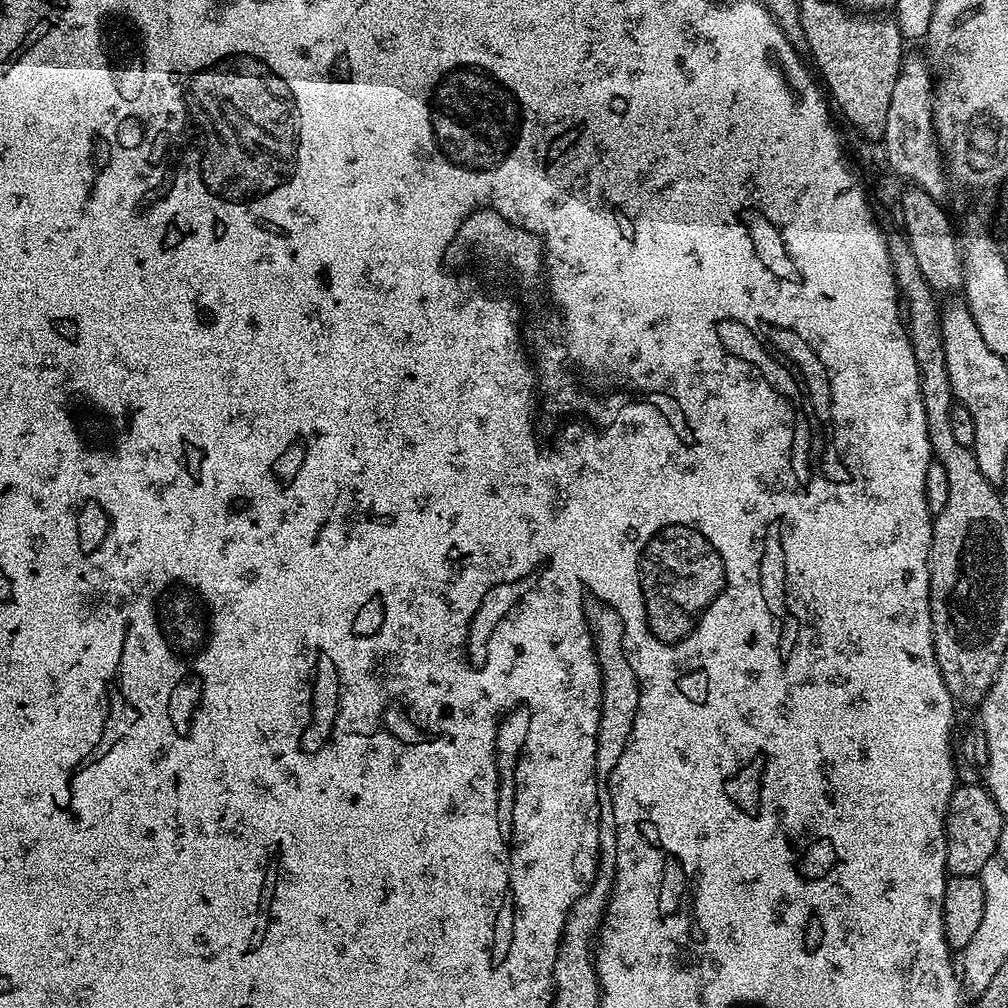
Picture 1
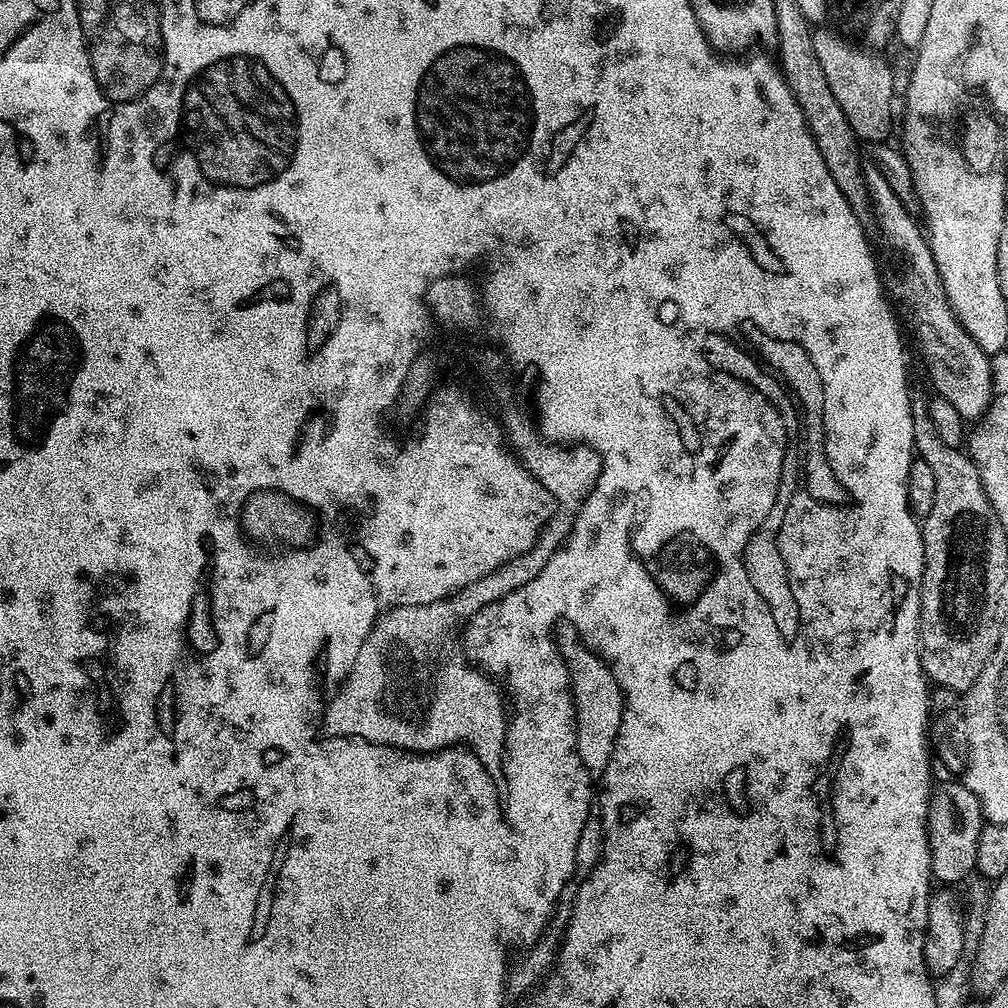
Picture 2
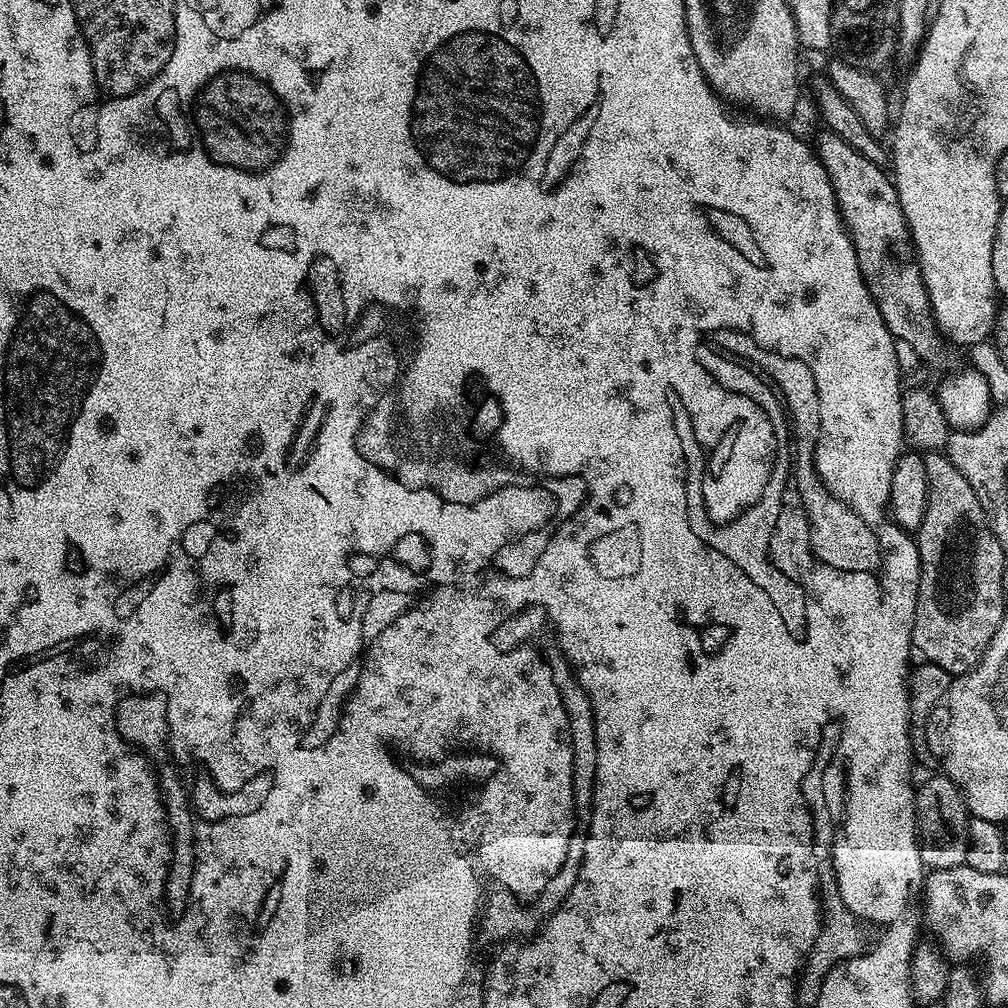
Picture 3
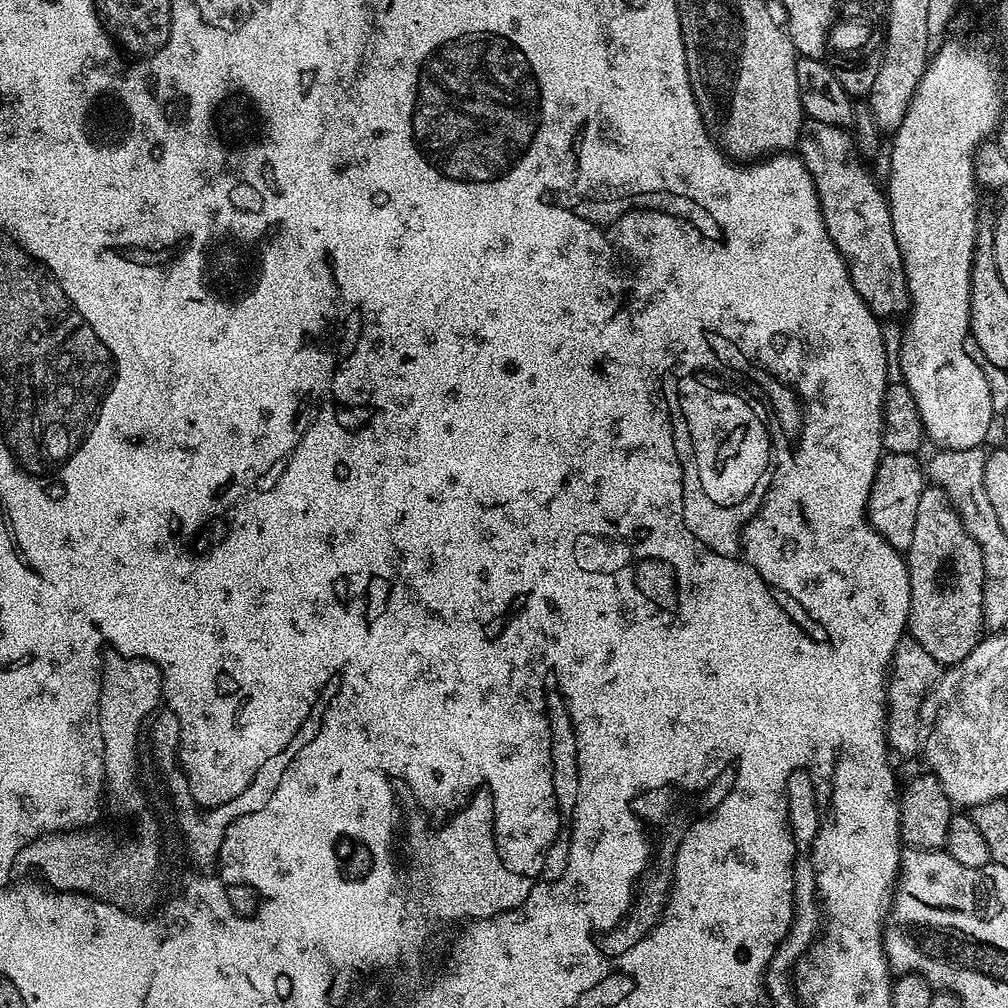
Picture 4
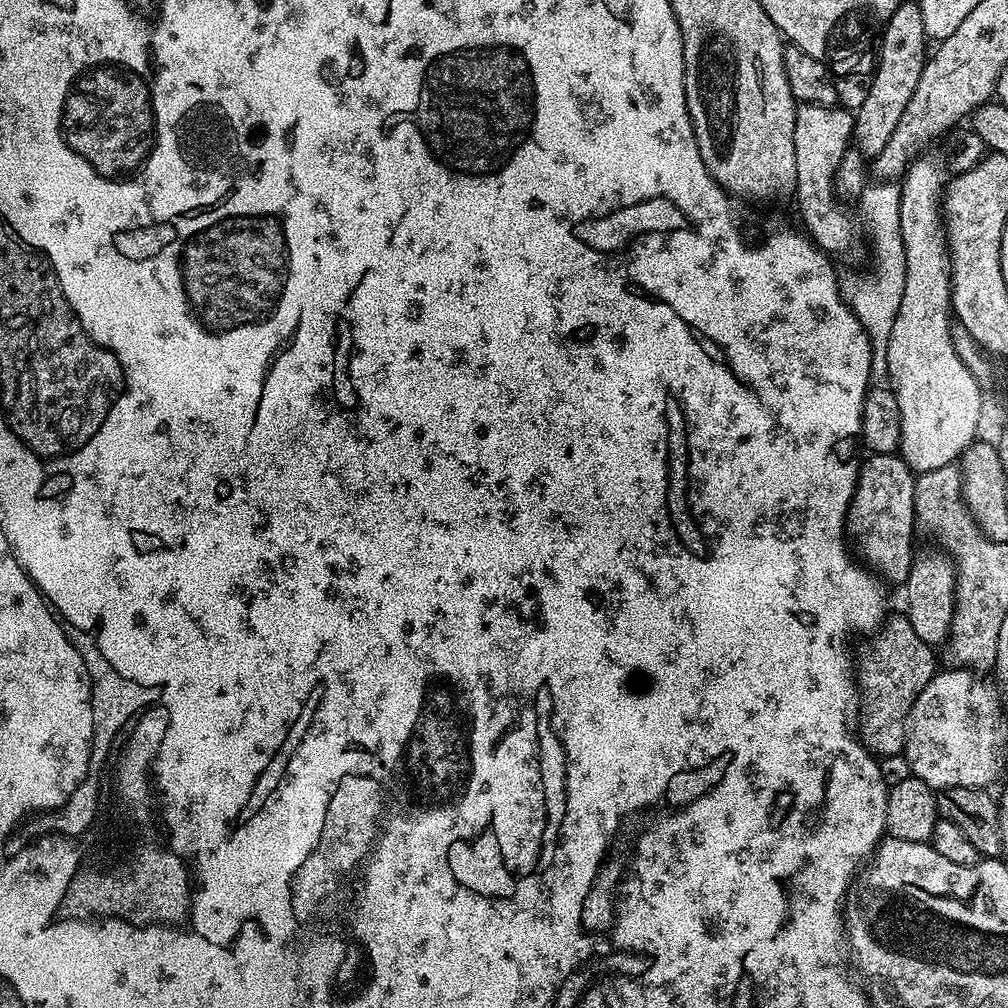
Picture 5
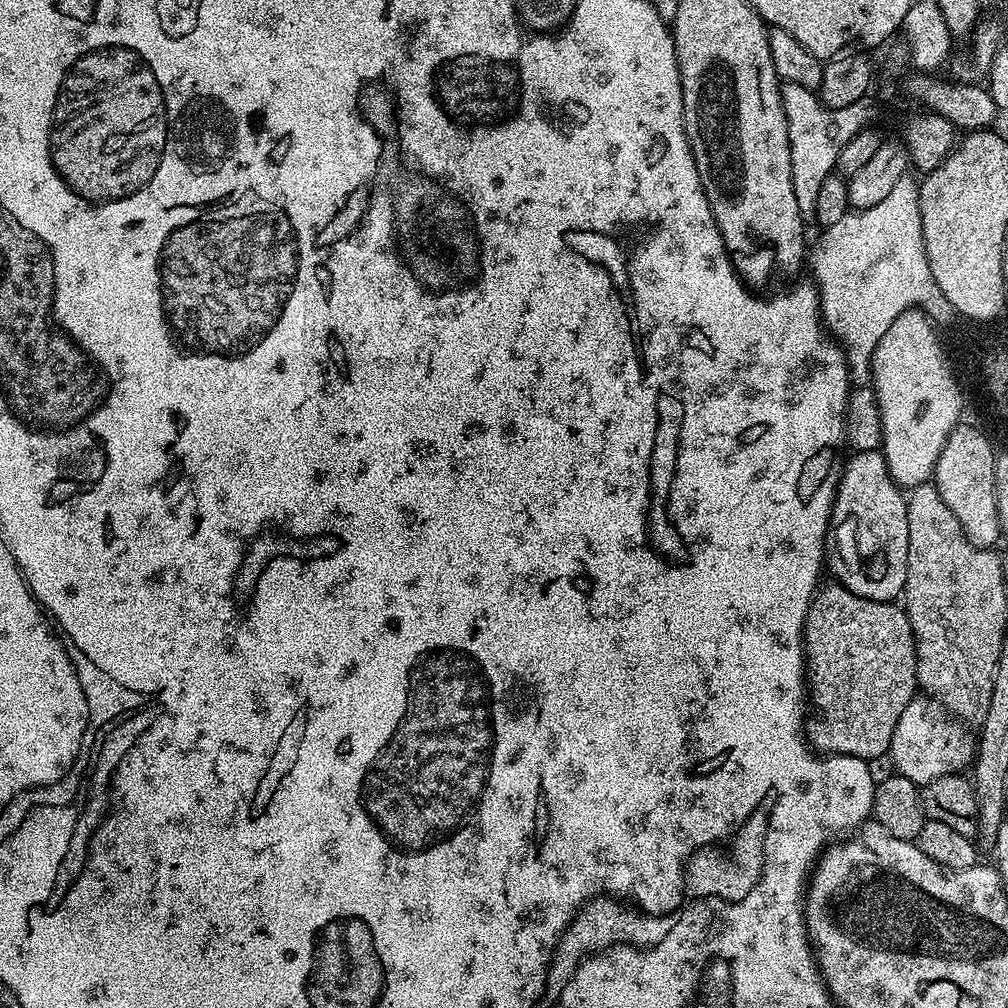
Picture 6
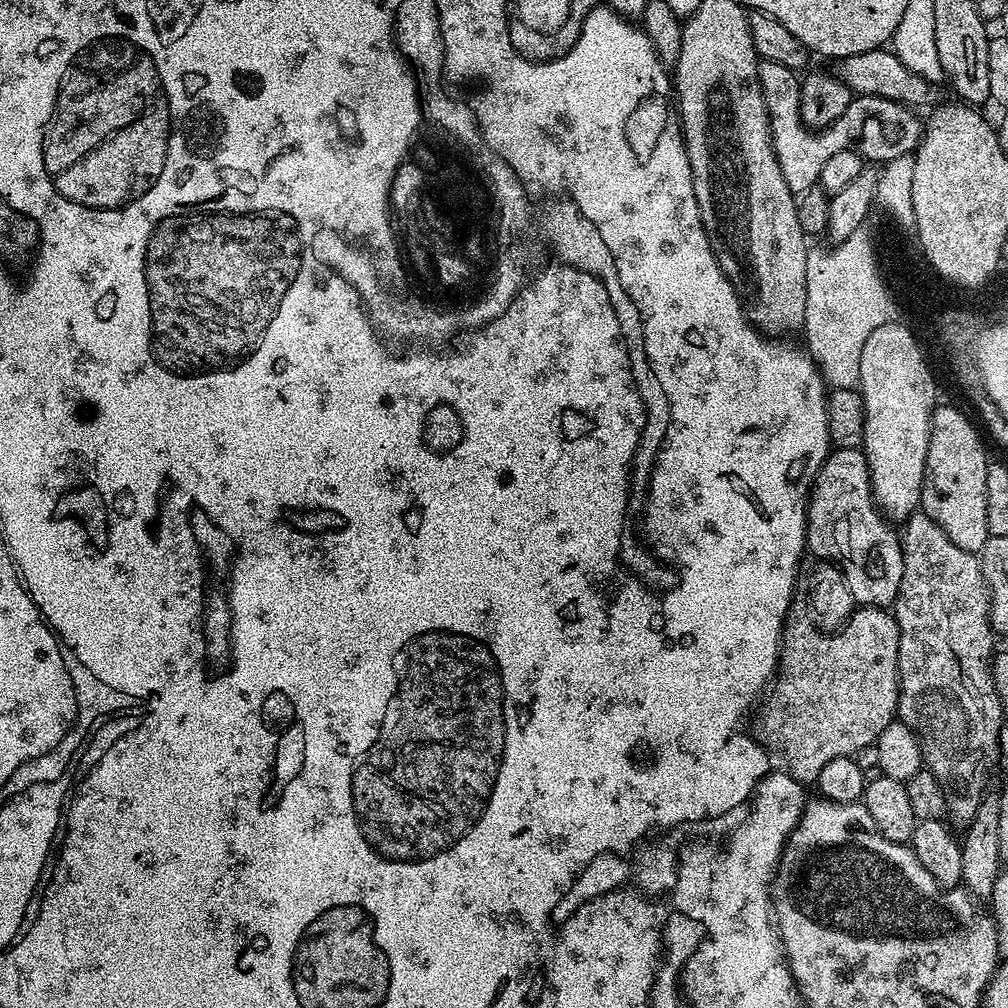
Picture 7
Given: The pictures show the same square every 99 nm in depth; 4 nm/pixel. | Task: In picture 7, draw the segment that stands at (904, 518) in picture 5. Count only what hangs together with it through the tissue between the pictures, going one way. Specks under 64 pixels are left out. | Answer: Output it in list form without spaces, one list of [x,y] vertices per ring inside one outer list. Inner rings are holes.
[[[832,448],[829,451],[826,462],[820,468],[819,474],[816,476],[816,481],[812,483],[812,490],[808,494],[808,521],[806,522],[806,548],[809,553],[813,552],[817,556],[817,561],[827,562],[836,565],[844,578],[846,586],[850,590],[855,603],[860,606],[869,608],[888,608],[895,605],[896,595],[898,594],[898,586],[902,586],[902,566],[904,565],[904,551],[900,545],[901,537],[892,528],[883,512],[876,506],[876,500],[872,496],[872,483],[870,482],[870,470],[868,463],[864,457],[863,451],[860,448]]]

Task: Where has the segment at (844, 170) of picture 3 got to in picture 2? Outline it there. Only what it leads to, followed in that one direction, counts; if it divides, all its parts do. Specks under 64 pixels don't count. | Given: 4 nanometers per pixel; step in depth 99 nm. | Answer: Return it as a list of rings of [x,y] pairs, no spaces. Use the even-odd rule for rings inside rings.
[[[869,167],[866,182],[872,195],[875,227],[880,227],[881,238],[900,259],[900,273],[897,274],[896,281],[890,284],[890,296],[893,301],[900,300],[901,306],[908,308],[908,324],[912,327],[912,336],[916,339],[921,354],[924,355],[928,380],[933,388],[931,391],[946,398],[946,402],[951,402],[954,410],[958,410],[958,414],[966,422],[979,421],[992,405],[994,395],[989,353],[985,345],[974,342],[974,338],[966,334],[962,322],[958,322],[946,298],[946,290],[942,286],[942,278],[938,274],[927,235],[922,231],[917,217],[908,212],[906,206],[902,206],[902,198],[898,198],[898,194],[890,190],[886,178],[882,178],[880,168]]]

